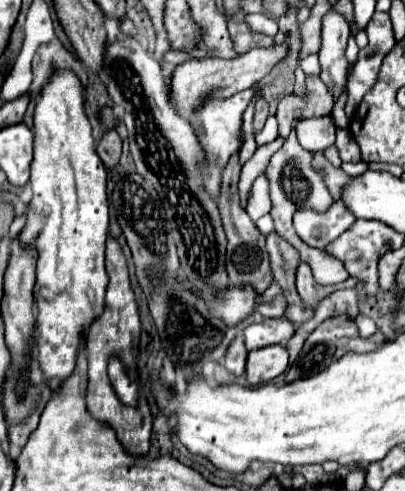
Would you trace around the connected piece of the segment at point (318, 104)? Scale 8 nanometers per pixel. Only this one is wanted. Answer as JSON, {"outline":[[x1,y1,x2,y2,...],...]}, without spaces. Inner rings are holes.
{"outline":[[307,77,307,93,303,97,289,95,277,107,275,117,279,121,279,135,289,137,295,119,329,115,331,109,333,109,333,93,329,93,329,87,317,77]]}

